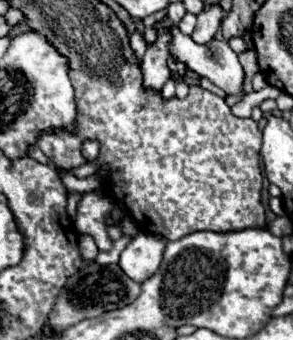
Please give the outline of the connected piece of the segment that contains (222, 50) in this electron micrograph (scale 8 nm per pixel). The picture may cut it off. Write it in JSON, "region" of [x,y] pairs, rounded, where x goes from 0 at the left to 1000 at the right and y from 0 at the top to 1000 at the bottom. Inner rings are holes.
{"region":[[[567,53],[539,71],[539,82],[573,82],[587,94],[587,141],[580,141],[580,159],[601,165],[608,176],[621,176],[648,206],[662,206],[676,224],[696,224],[710,229],[717,241],[730,241],[744,259],[758,259],[771,276],[812,276],[812,282],[833,282],[833,265],[826,265],[826,247],[833,247],[833,200],[826,188],[812,182],[812,159],[778,135],[771,118],[724,118],[696,135],[669,129],[655,112],[628,106],[608,82],[594,82]]]}

